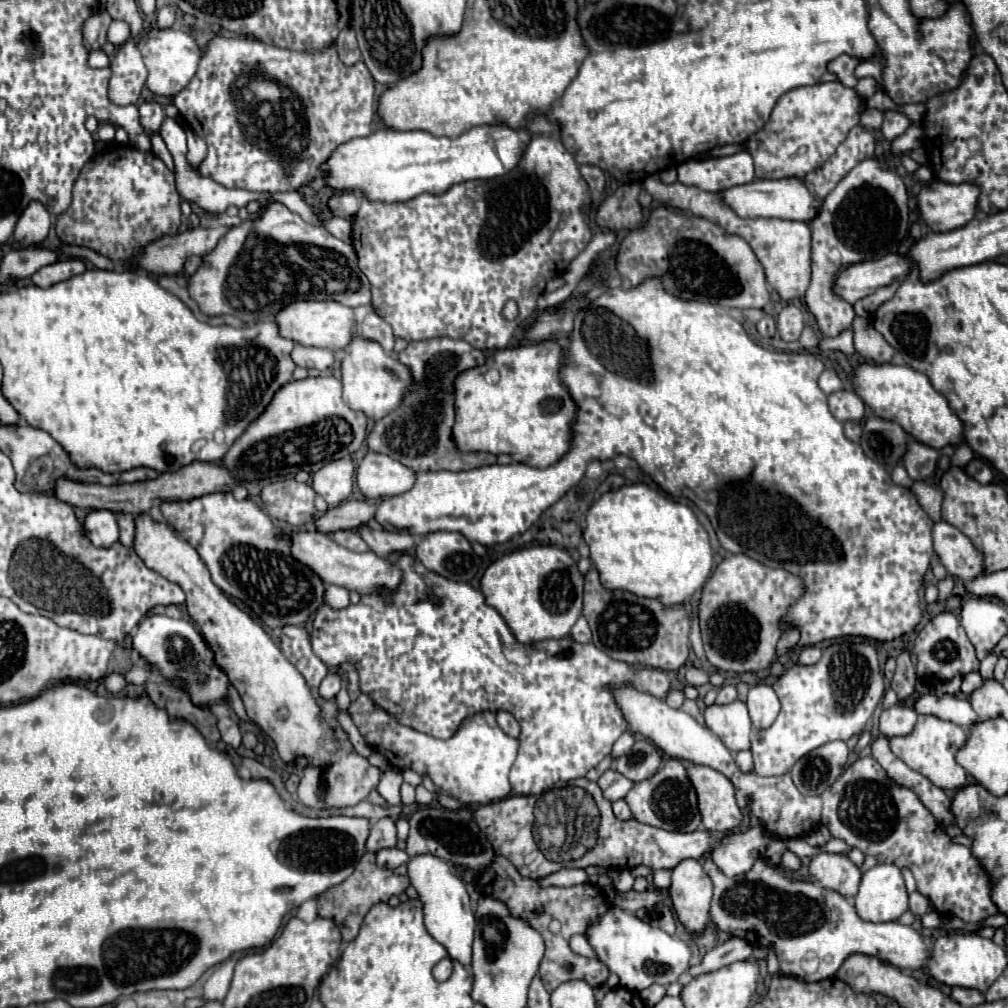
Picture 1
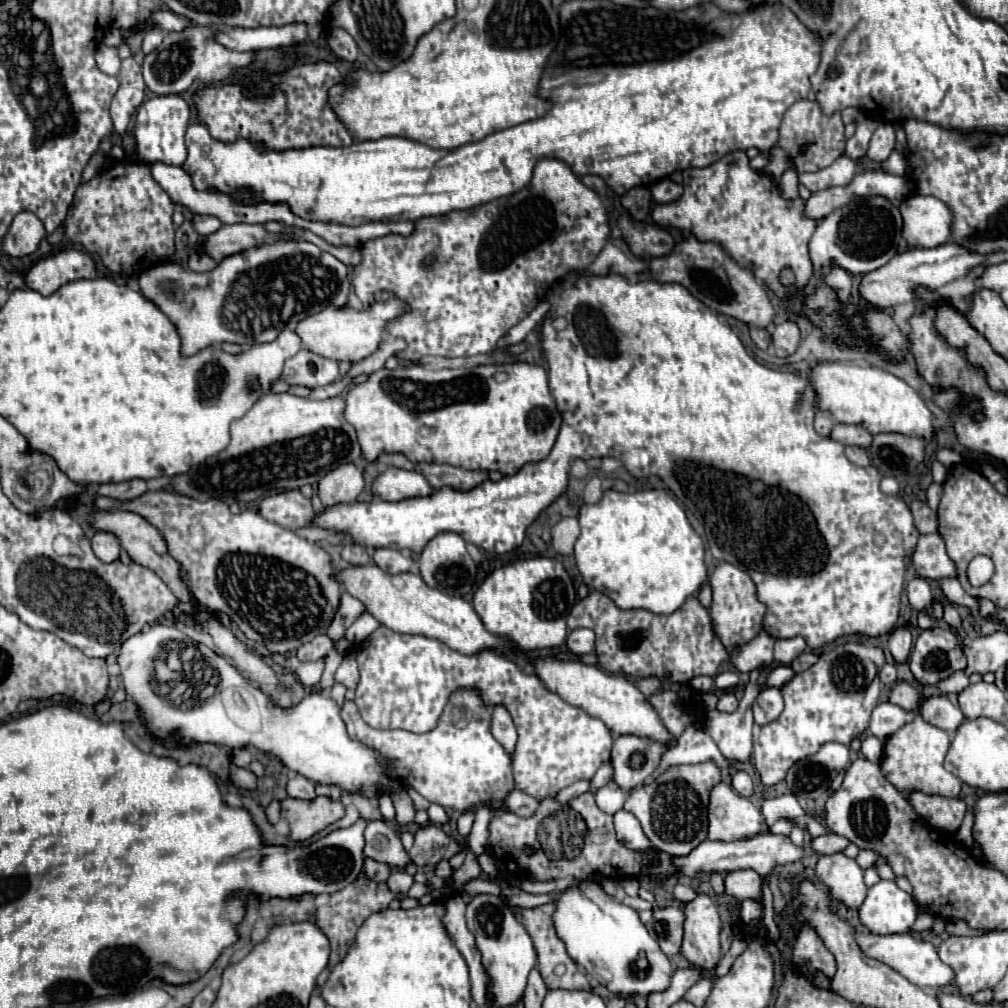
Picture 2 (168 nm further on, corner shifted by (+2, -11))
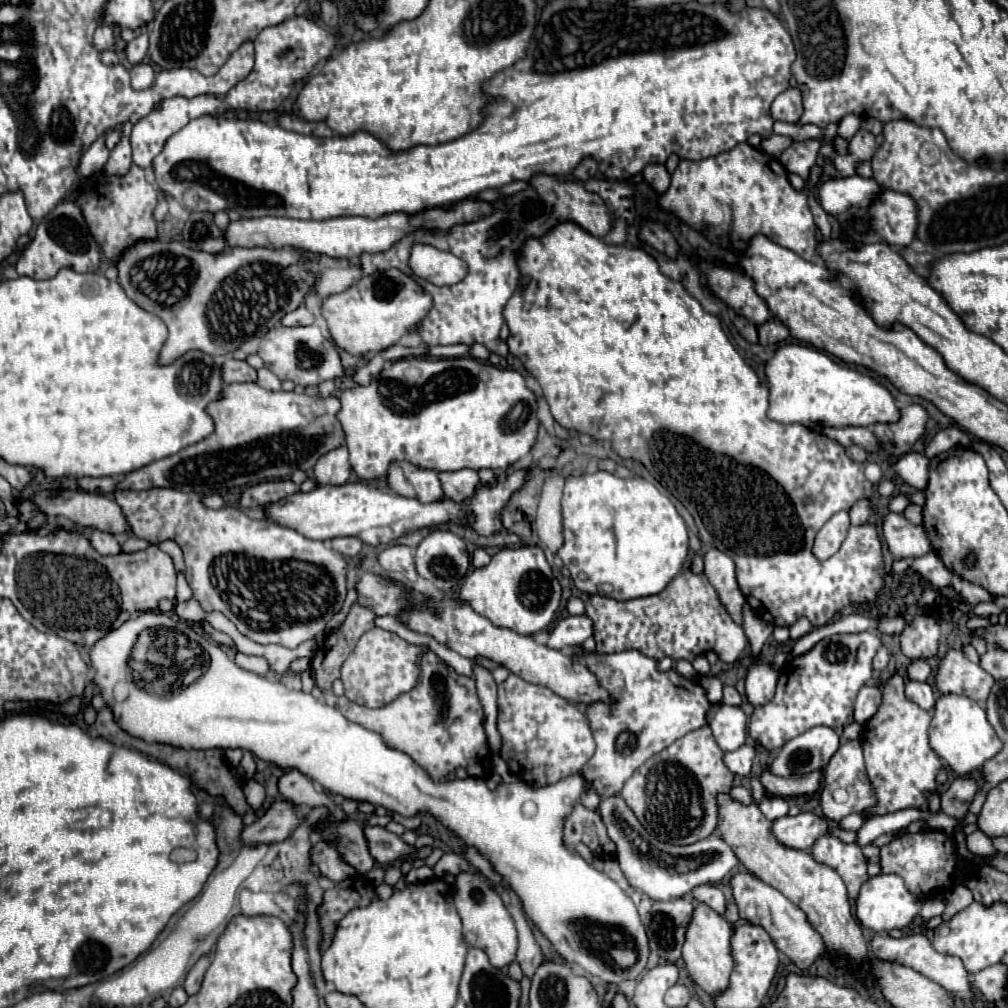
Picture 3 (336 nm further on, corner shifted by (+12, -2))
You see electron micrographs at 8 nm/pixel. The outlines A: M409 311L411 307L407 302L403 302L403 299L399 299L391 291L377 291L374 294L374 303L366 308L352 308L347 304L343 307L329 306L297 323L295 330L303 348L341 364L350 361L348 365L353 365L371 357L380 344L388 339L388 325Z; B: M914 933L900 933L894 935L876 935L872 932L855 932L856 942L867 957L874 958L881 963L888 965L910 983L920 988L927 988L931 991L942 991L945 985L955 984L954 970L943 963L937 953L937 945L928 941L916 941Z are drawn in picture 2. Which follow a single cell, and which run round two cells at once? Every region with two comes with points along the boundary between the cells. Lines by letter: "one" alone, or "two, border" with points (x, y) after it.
A: one
B: one

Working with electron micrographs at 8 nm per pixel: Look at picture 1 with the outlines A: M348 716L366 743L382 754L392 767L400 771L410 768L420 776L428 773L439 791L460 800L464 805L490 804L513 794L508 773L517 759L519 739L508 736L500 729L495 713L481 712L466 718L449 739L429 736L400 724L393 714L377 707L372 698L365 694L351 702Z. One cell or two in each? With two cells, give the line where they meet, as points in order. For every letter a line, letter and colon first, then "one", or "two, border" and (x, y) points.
A: one

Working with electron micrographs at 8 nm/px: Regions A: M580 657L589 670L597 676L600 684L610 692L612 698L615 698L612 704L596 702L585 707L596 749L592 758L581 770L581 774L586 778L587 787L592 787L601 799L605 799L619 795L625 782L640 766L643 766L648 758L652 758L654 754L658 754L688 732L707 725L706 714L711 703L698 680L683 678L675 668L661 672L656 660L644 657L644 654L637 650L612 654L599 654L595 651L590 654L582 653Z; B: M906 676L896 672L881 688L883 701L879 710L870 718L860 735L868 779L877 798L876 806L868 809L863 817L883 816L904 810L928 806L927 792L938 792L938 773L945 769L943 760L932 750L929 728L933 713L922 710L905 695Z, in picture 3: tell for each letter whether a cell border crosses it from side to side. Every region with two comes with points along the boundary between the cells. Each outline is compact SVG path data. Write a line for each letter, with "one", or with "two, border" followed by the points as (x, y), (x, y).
A: one
B: one

